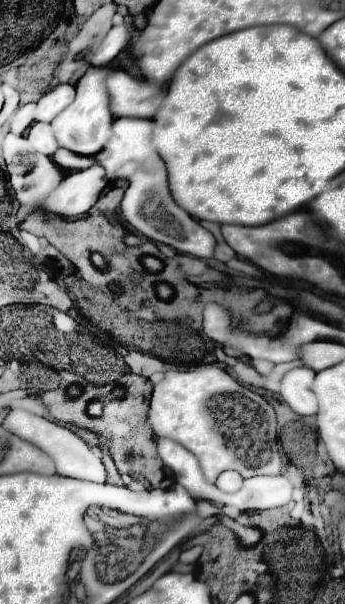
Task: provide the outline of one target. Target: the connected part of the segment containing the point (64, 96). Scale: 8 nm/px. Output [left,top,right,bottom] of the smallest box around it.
[35,85,75,123]

